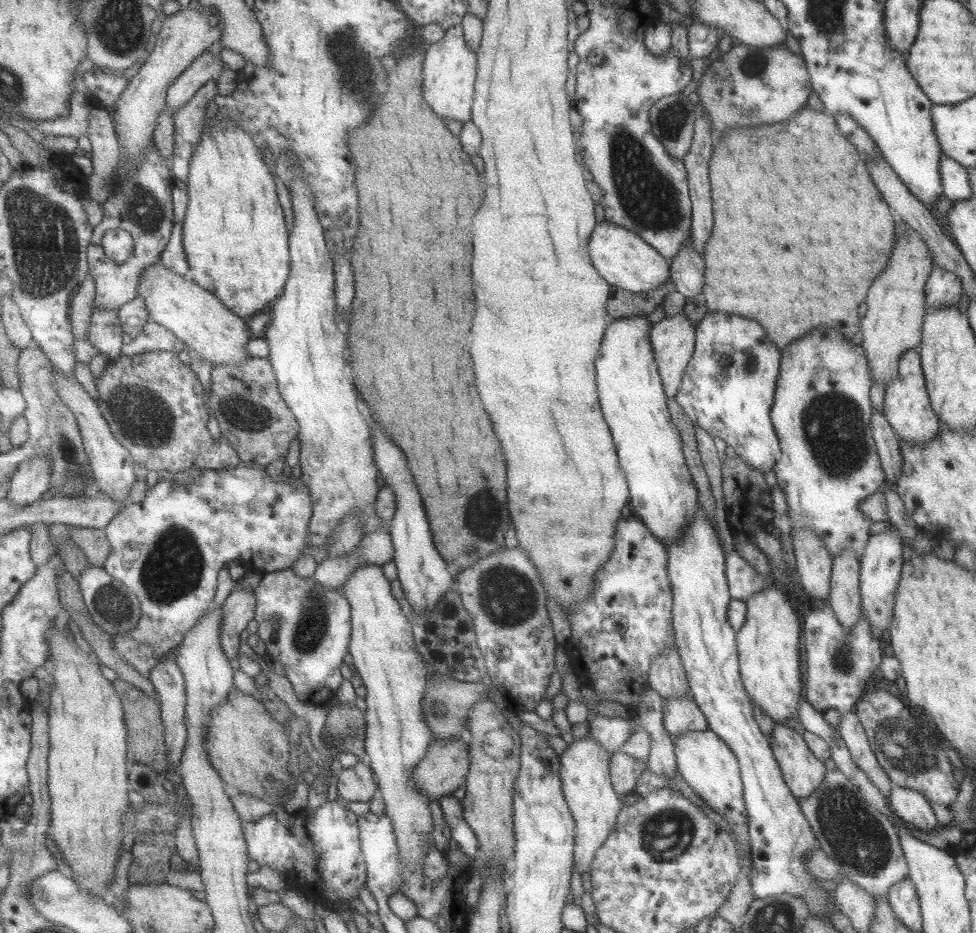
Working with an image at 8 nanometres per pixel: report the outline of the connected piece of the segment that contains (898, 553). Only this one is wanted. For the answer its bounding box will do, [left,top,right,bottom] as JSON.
[860,526,905,640]

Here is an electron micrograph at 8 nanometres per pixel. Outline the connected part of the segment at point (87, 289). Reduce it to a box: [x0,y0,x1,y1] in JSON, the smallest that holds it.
[73,274,97,340]

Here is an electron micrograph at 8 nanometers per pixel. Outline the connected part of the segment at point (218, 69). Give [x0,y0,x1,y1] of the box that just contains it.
[168,53,224,115]

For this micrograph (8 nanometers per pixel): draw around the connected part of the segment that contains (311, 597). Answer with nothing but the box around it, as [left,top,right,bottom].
[256,568,354,705]

